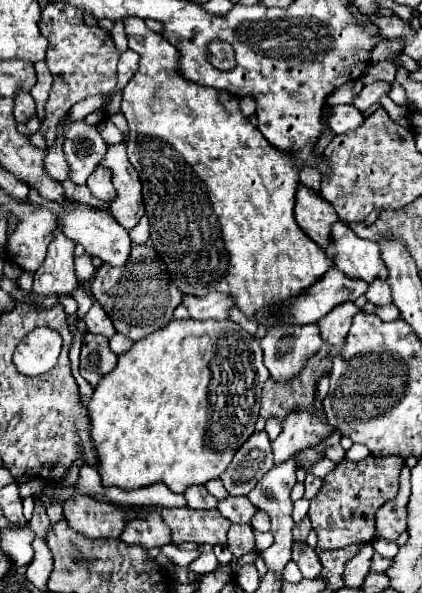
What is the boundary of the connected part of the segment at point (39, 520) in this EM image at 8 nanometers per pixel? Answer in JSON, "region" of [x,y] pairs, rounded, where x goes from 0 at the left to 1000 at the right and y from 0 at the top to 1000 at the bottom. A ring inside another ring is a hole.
{"region":[[[83,835],[83,862],[78,862],[78,872],[73,872],[69,885],[83,892],[83,902],[97,906],[97,909],[111,906],[111,892],[121,889],[116,875],[111,875],[111,865],[107,865],[107,855],[88,845],[88,835]]]}

